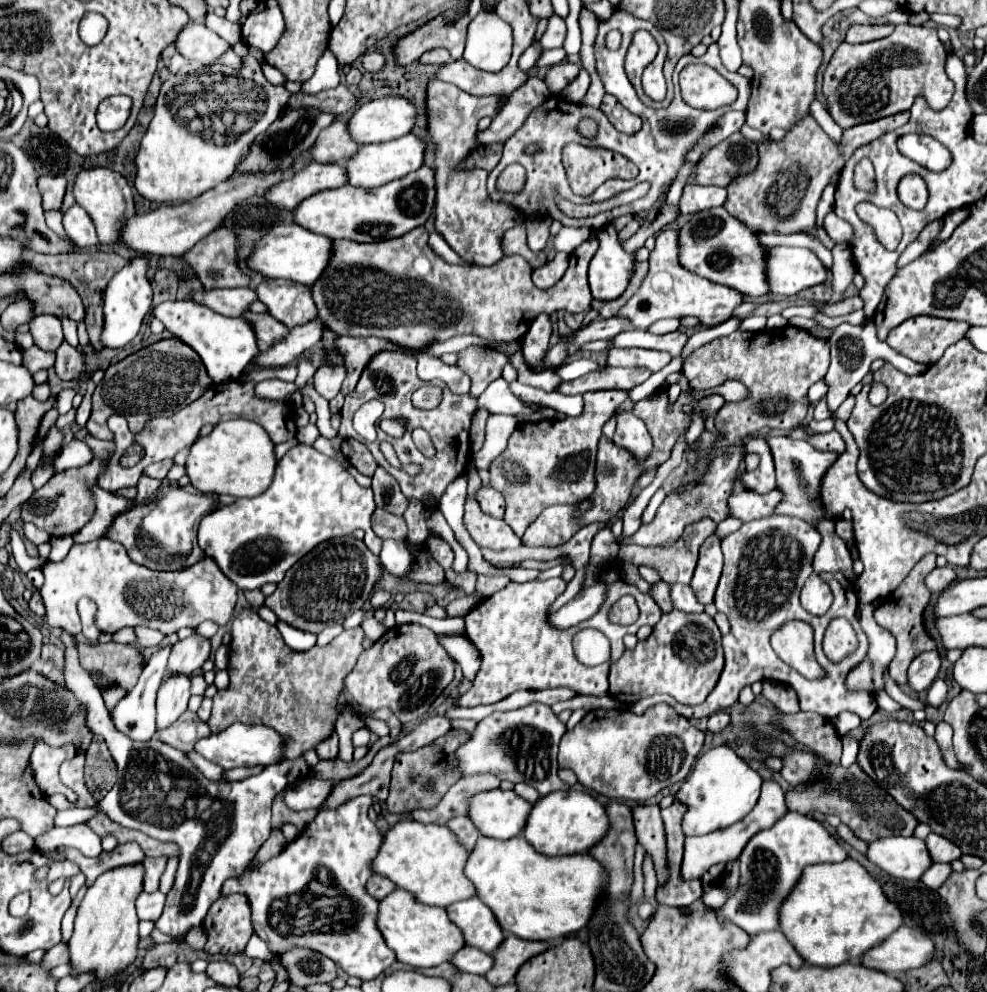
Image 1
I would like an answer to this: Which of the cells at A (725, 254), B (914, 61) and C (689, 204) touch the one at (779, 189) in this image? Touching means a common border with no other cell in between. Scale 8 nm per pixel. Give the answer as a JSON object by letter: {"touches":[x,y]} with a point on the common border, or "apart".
{"A":{"touches":[738,219]},"B":{"touches":[876,119]},"C":{"touches":[726,196]}}

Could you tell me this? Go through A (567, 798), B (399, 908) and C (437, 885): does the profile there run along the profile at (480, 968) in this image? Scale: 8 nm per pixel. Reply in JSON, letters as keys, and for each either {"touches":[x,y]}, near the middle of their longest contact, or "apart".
{"A":"apart","B":{"touches":[457,952]},"C":"apart"}

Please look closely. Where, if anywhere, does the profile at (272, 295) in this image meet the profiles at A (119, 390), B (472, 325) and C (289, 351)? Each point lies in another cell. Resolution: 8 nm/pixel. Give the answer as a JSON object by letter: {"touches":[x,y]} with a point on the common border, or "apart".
{"A":"apart","B":{"touches":[313,300]},"C":{"touches":[304,323]}}

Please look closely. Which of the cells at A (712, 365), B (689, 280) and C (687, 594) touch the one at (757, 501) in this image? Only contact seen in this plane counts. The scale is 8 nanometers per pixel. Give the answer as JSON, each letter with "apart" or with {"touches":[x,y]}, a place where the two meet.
{"A":{"touches":[728,504]},"B":"apart","C":"apart"}

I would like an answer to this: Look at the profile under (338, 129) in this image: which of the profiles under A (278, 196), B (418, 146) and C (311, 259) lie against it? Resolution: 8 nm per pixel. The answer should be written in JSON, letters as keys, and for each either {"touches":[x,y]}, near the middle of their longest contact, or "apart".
{"A":{"touches":[328,163]},"B":{"touches":[353,155]},"C":"apart"}

